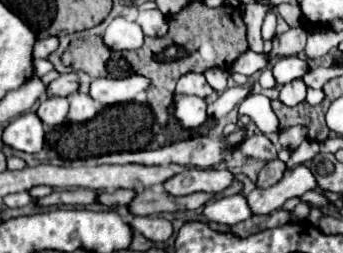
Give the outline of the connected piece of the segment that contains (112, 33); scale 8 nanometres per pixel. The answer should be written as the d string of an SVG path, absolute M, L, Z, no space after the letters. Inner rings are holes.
M115 18L103 34L103 40L111 50L139 50L143 46L143 38L145 34L139 24L125 18Z

